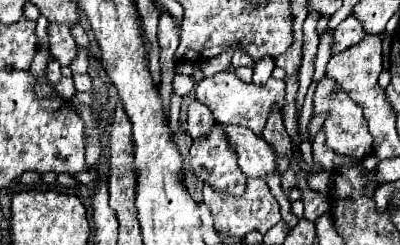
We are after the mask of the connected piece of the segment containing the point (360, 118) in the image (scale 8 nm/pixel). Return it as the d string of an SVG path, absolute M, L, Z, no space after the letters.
M322 77L318 81L316 93L314 93L314 115L326 115L326 121L322 125L324 133L326 133L326 145L340 153L340 155L352 155L358 159L364 159L366 155L372 153L372 135L368 133L368 125L362 113L362 107L352 101L350 97L346 97L346 93L342 93L338 89L338 85L334 85L334 81L330 81L330 77Z

